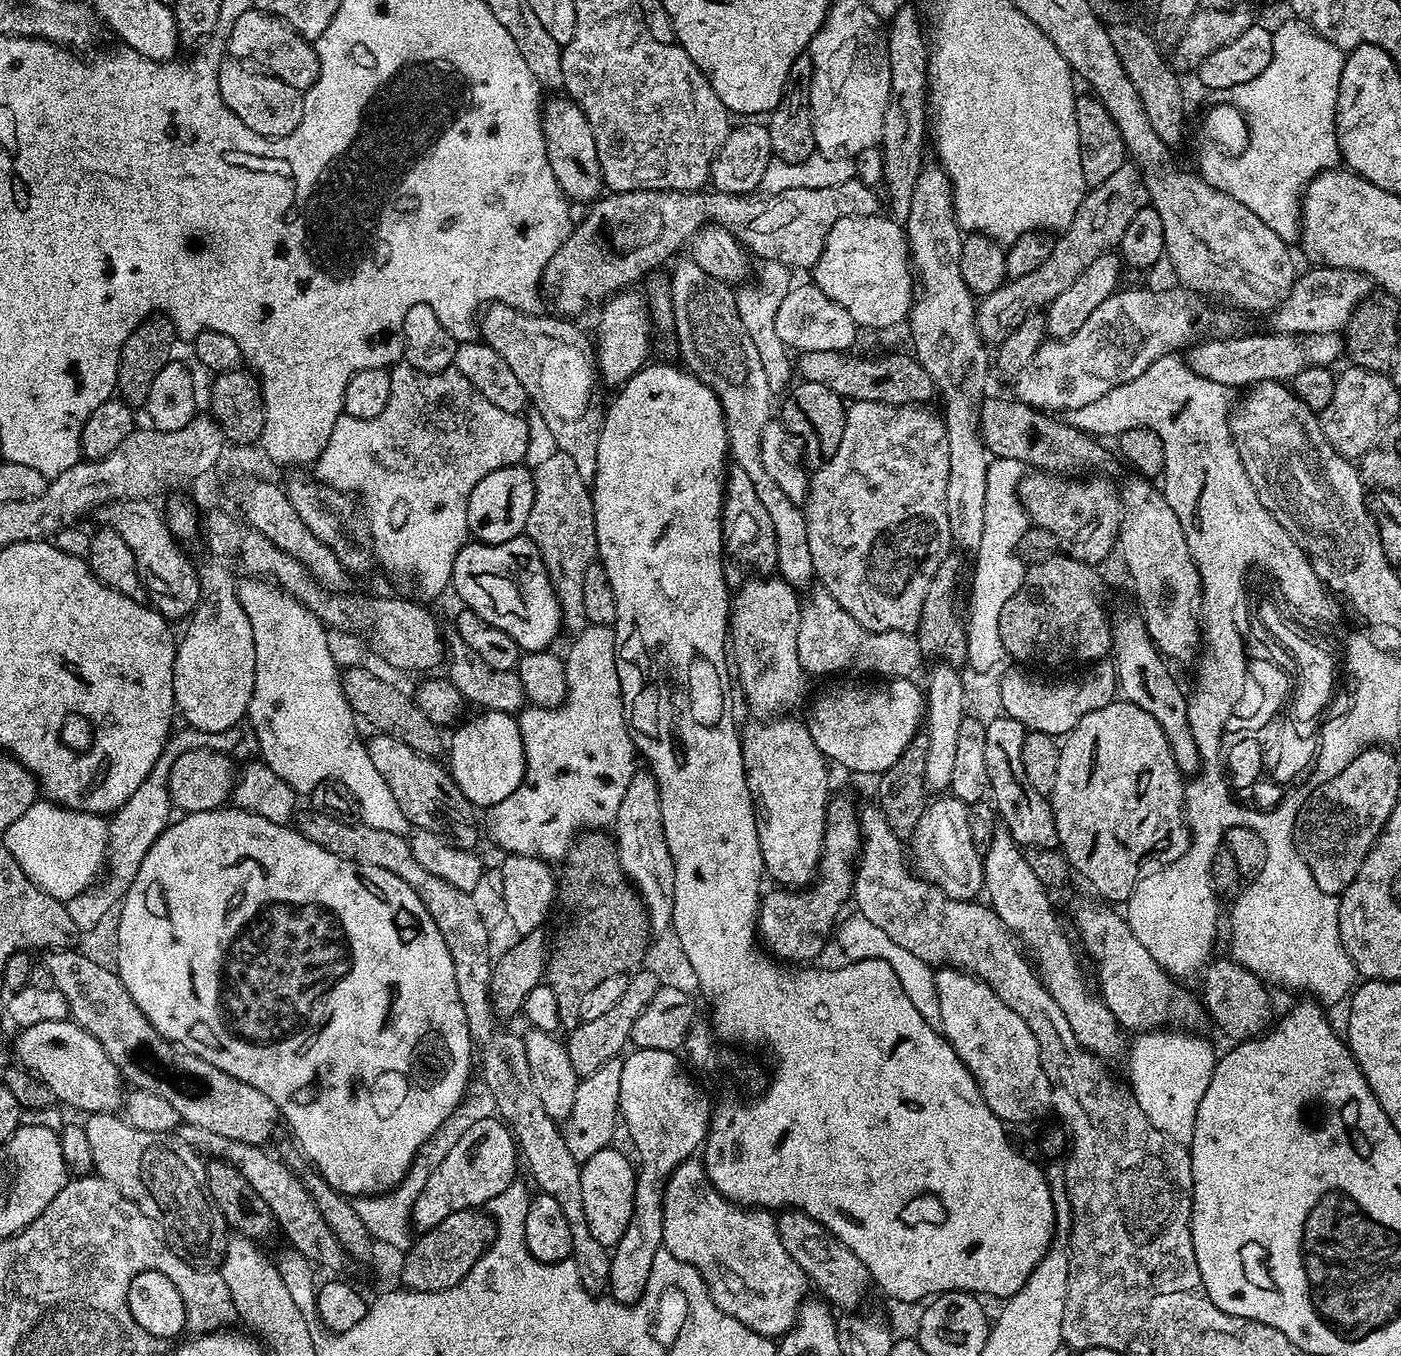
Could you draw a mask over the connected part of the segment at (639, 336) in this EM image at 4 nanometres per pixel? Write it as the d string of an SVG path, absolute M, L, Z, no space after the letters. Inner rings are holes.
M636 290L621 291L607 301L609 304L600 314L600 333L594 336L598 376L612 390L619 389L650 360L648 351L652 348L654 329L652 318L648 315L648 302L641 293L639 296L632 291Z

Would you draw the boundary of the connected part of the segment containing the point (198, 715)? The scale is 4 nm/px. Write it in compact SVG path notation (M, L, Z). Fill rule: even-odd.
M220 584L209 592L207 589L187 624L174 658L174 698L179 715L184 715L187 727L200 732L237 727L248 715L256 659L254 630L250 630L250 618L246 618L246 610L238 602L236 584Z

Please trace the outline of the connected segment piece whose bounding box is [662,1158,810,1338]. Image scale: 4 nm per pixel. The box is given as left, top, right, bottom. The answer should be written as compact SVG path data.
M699 1159L682 1162L671 1174L664 1188L663 1251L674 1254L701 1275L710 1298L718 1310L738 1318L760 1336L779 1338L796 1325L796 1315L810 1292L808 1275L790 1258L776 1233L773 1217L764 1210L749 1210L720 1193L710 1181Z

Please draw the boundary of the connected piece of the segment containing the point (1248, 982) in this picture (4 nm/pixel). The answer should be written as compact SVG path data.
M1231 958L1215 960L1213 959L1202 972L1202 977L1204 976L1202 1002L1210 1018L1212 1016L1217 1026L1232 1039L1232 1042L1246 1040L1249 1037L1255 1038L1269 1031L1273 1023L1272 1004L1268 1001L1269 985L1255 976L1250 969L1242 967L1237 960Z

